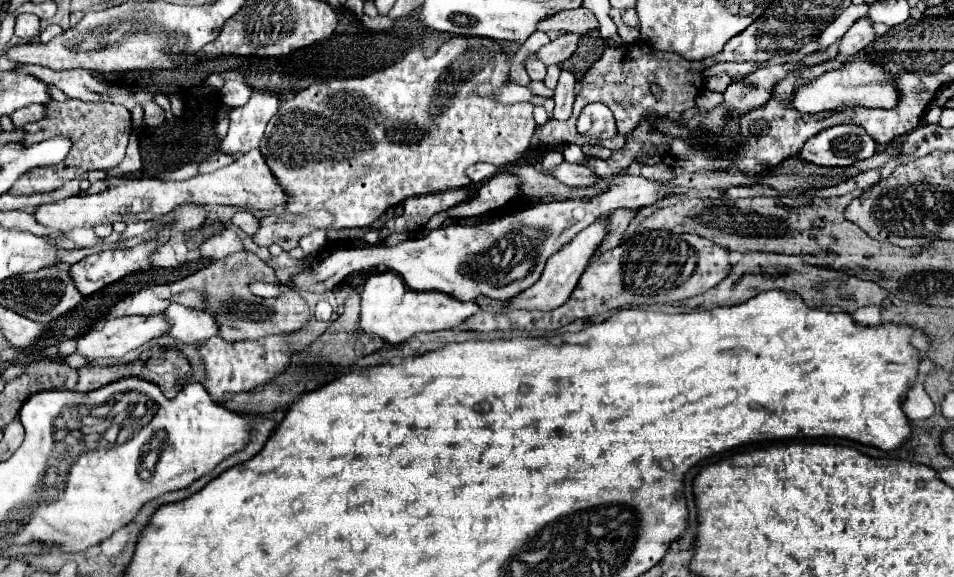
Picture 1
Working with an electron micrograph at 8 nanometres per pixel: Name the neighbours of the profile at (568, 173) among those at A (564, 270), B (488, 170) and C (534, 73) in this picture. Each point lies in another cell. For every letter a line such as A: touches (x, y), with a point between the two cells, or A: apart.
A: apart
B: apart
C: apart

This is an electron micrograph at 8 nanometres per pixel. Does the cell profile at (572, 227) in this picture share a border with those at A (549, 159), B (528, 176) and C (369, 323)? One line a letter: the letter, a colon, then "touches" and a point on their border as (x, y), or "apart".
A: apart
B: touches (583, 198)
C: touches (428, 290)

